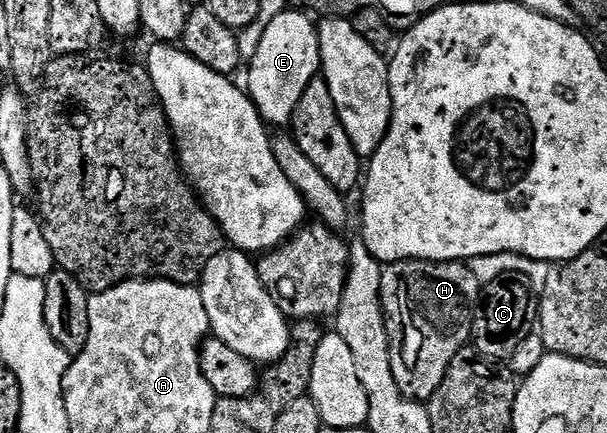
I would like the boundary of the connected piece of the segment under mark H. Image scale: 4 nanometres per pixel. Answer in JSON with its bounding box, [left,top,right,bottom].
[395,259,479,401]

